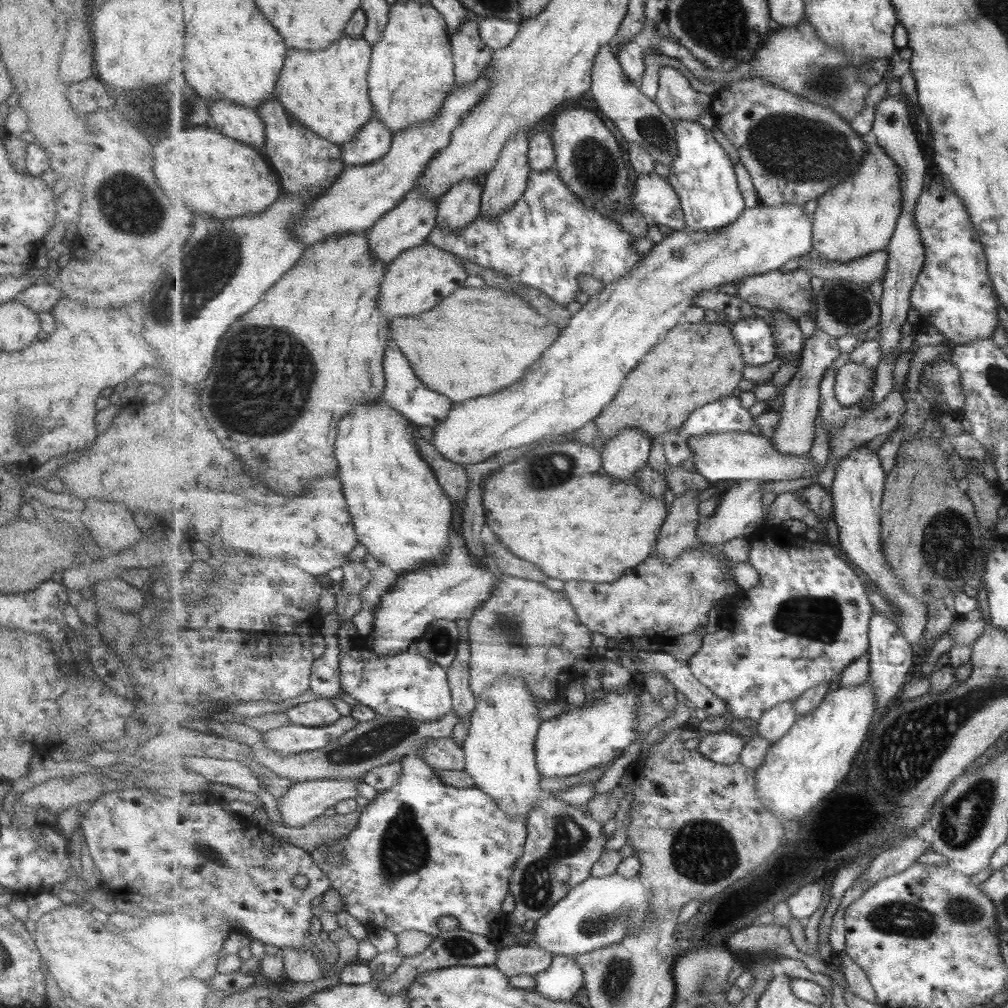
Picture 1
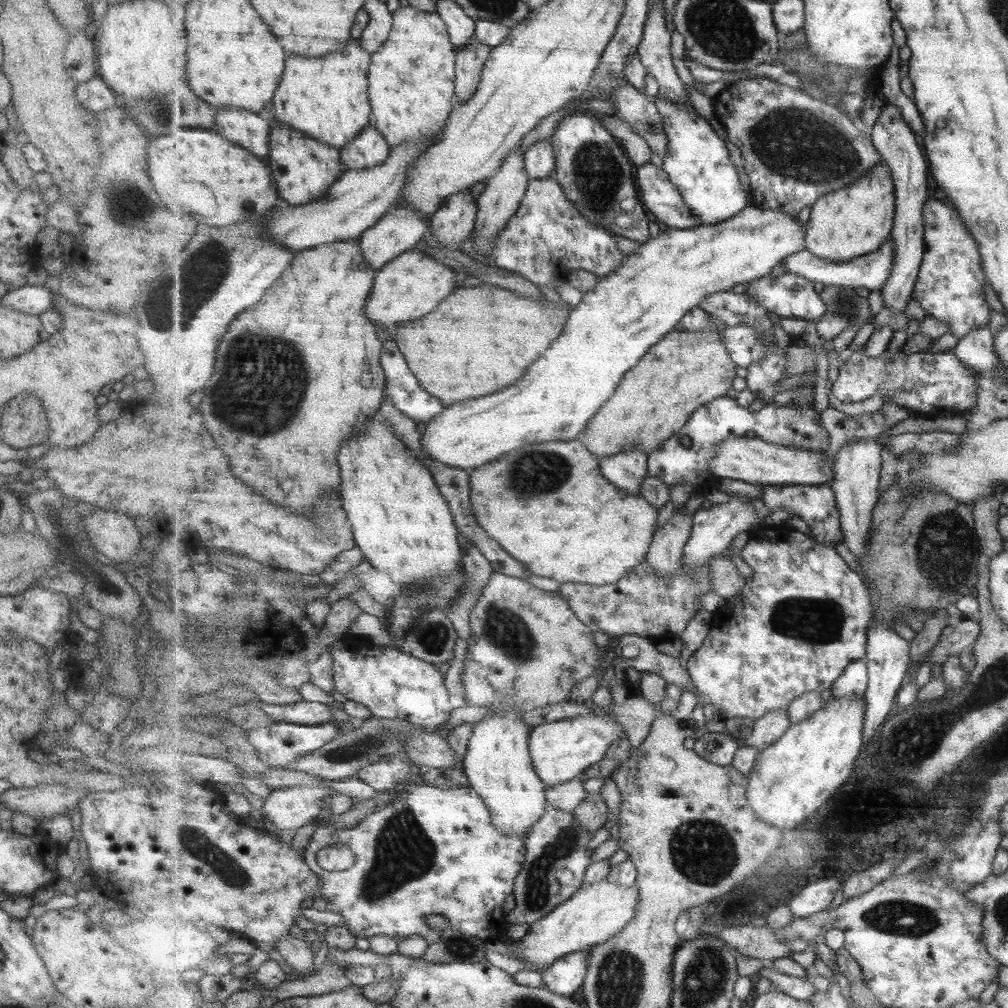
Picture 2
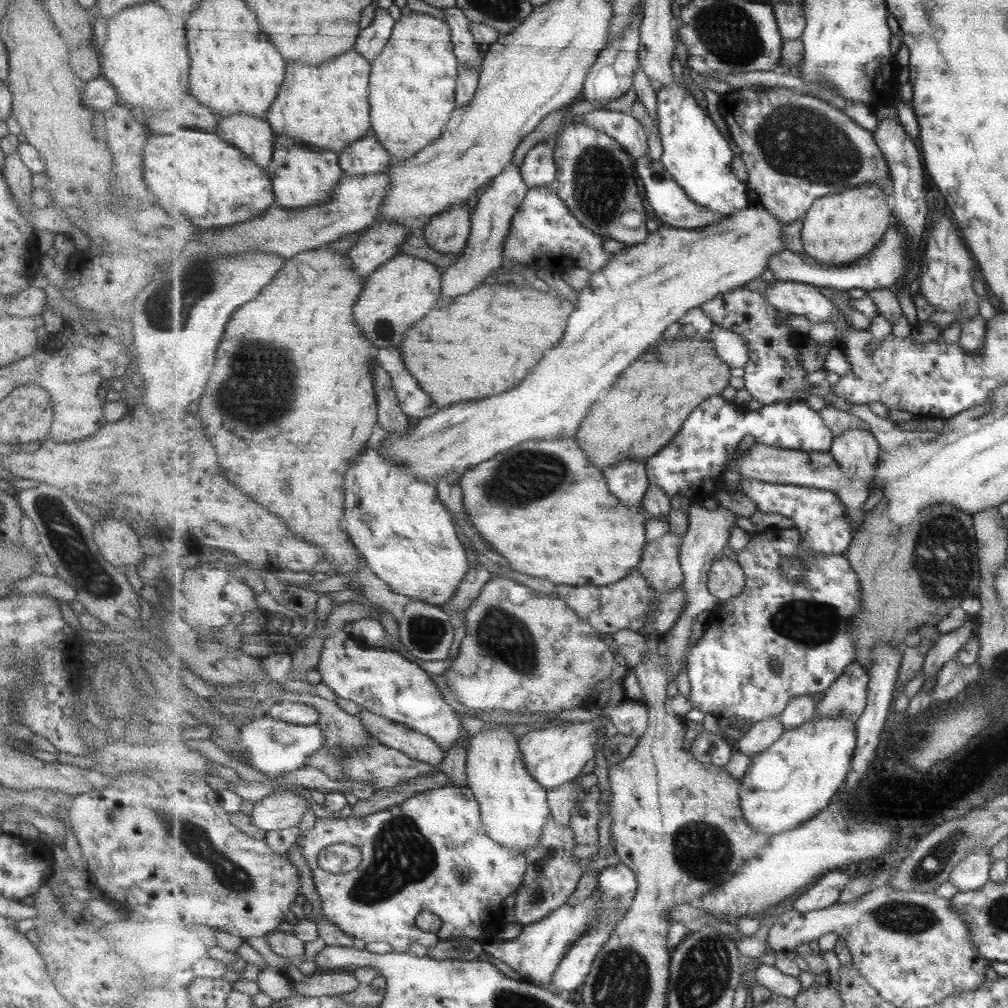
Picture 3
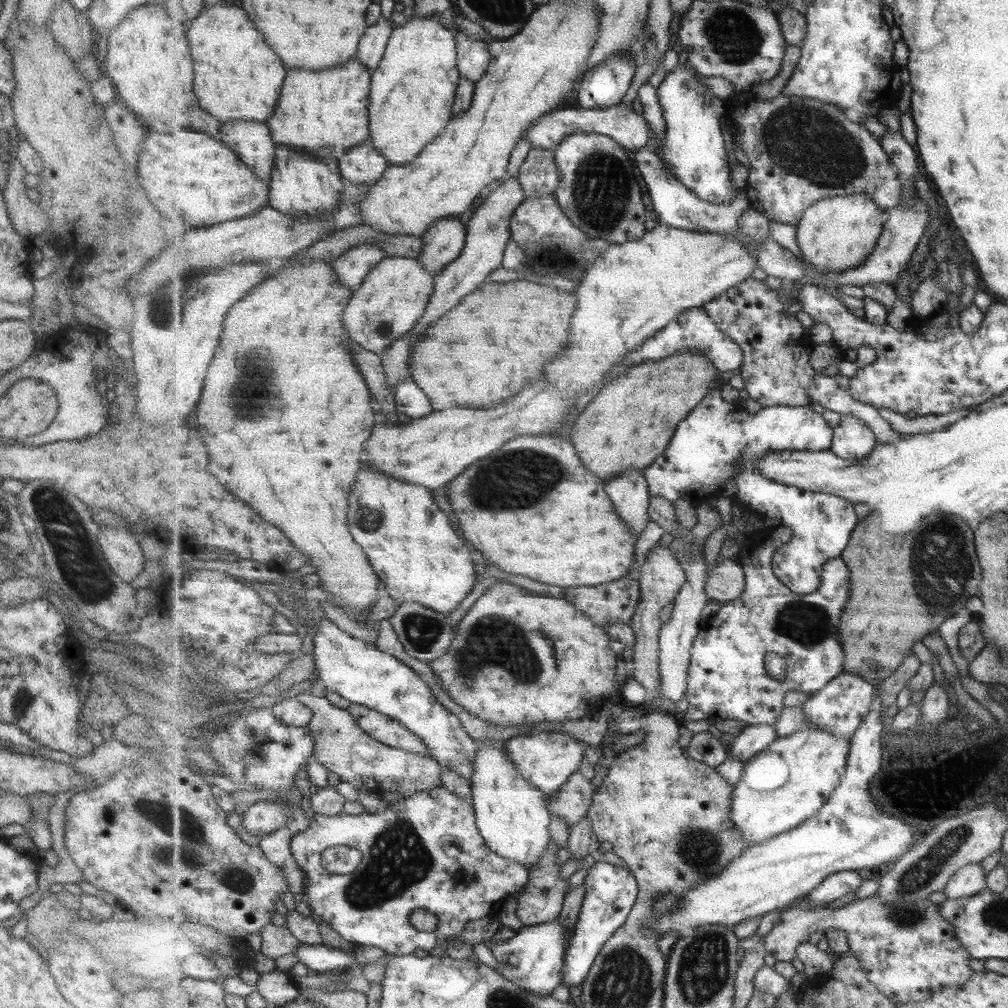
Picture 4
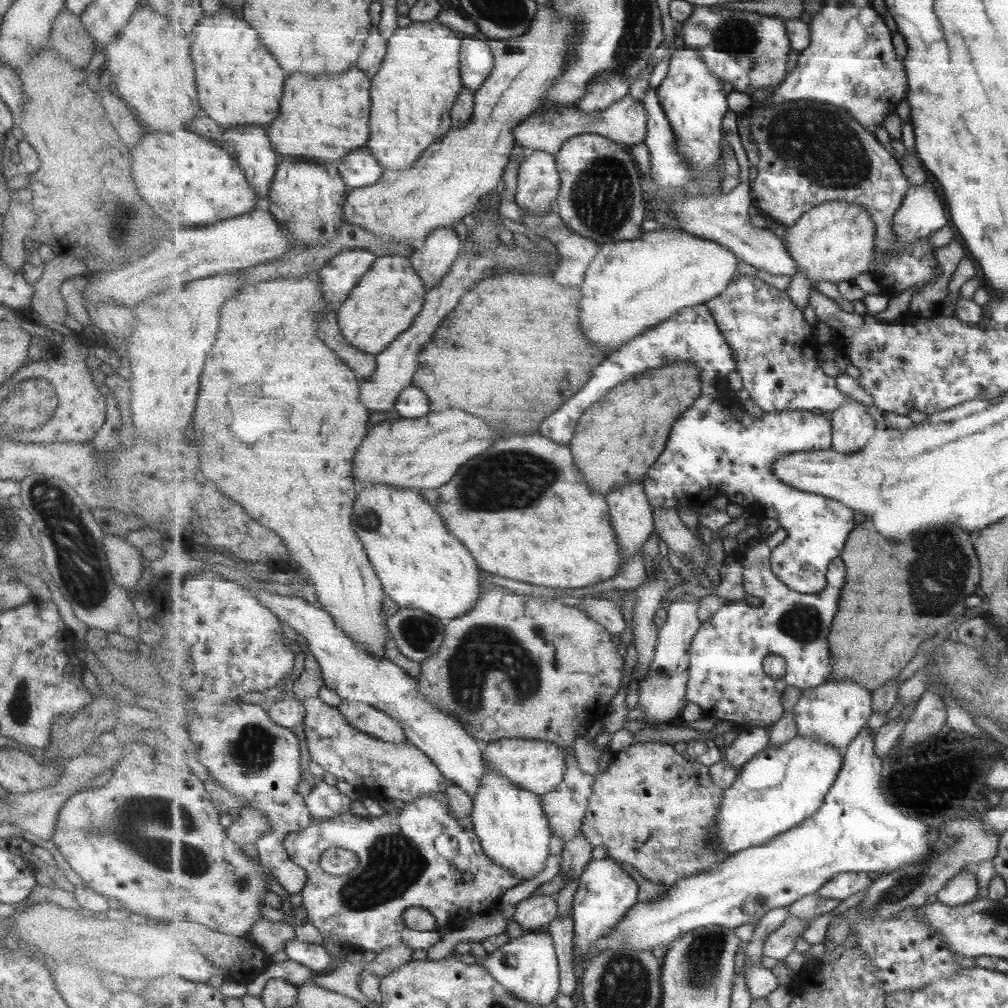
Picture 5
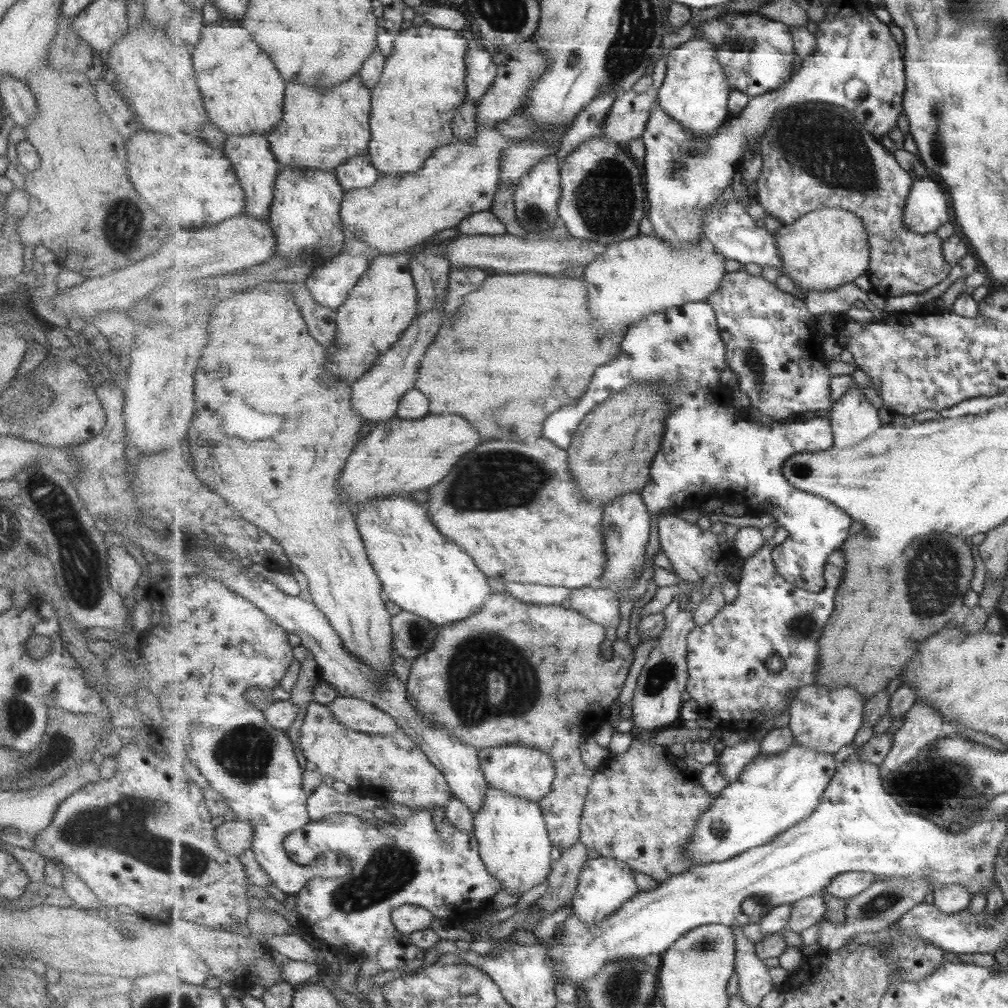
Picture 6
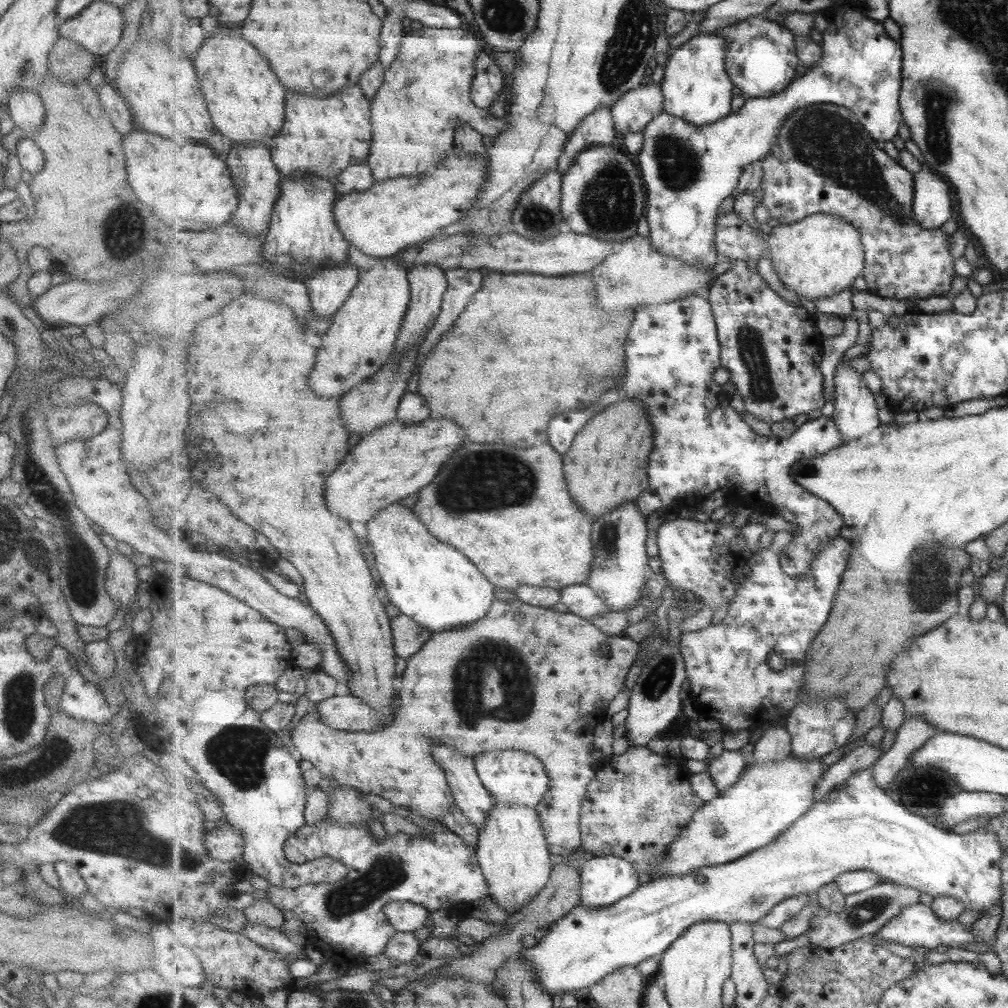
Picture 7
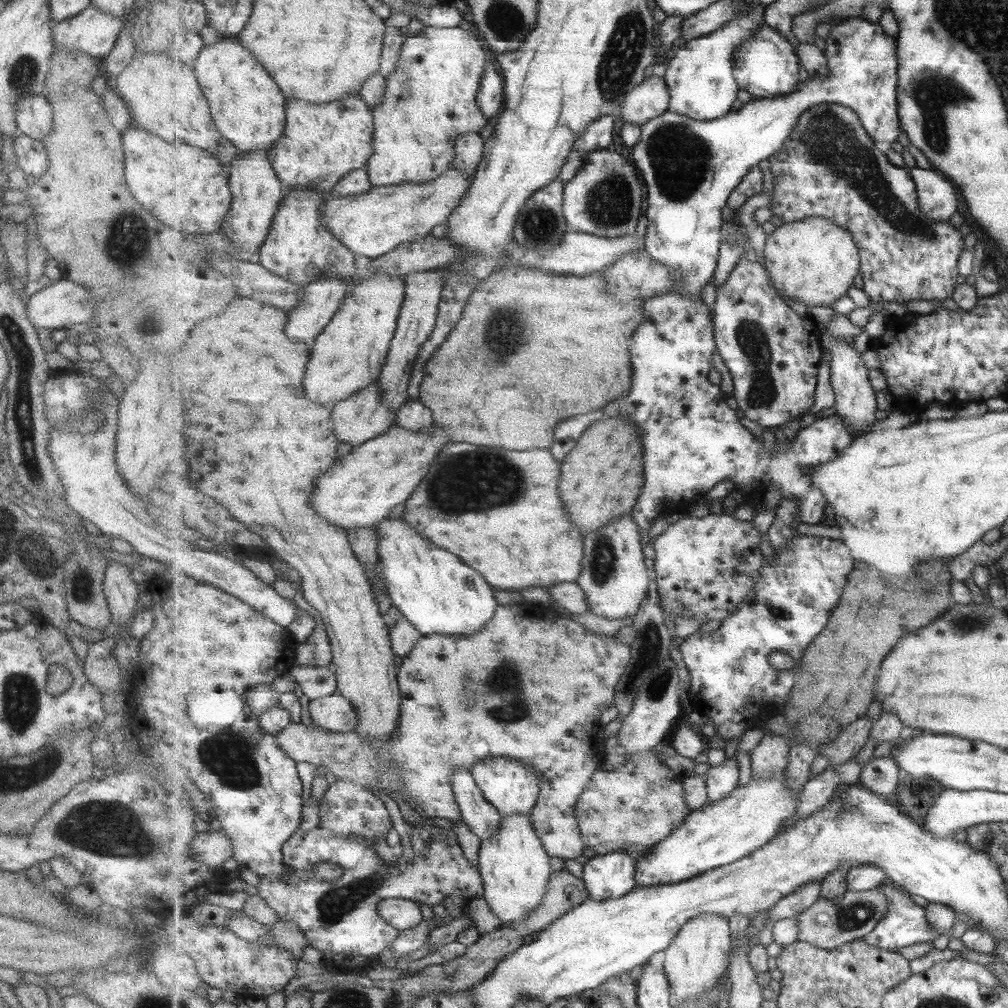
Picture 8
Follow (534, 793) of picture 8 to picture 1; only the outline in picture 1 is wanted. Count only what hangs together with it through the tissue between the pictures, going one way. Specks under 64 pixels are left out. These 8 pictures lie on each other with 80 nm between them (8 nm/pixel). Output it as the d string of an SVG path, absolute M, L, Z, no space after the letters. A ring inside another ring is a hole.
M642 679L625 684L623 688L626 692L622 695L617 694L615 690L604 690L605 698L601 701L595 701L595 704L591 707L573 707L566 713L542 722L536 742L536 761L538 762L539 772L545 778L565 778L565 776L573 776L579 774L579 772L597 768L601 764L614 761L623 754L625 748L635 742L638 737L638 710L646 690Z

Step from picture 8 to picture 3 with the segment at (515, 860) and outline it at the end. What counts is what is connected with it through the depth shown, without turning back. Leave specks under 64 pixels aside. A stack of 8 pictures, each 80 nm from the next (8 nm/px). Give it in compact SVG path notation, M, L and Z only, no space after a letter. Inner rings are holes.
M504 727L480 731L470 739L466 769L470 789L482 807L487 835L507 849L529 855L529 851L541 843L543 829L552 813L548 790L527 770L518 738Z

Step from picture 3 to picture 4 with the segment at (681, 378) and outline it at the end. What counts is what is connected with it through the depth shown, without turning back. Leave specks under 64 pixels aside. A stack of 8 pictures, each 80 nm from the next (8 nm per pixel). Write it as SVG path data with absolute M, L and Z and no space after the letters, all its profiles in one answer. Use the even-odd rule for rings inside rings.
M691 351L675 354L657 362L647 361L629 369L613 384L601 390L599 397L587 406L585 412L582 412L574 423L572 440L579 458L582 458L585 467L595 477L599 477L605 483L619 477L625 471L644 472L666 452L678 424L691 415L713 387L722 383L721 371L715 369L703 354Z

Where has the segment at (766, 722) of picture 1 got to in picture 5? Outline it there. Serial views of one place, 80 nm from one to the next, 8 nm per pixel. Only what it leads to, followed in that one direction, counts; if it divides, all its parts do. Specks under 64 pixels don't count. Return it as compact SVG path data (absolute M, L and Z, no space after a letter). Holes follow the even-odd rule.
M750 727L737 736L733 743L724 749L724 759L737 772L762 750L770 746L770 731L767 727Z

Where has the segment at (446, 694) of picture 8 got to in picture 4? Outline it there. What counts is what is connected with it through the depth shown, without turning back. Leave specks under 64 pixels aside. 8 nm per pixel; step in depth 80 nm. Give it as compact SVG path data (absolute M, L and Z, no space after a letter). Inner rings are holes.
M499 580L469 610L468 614L458 622L454 639L447 652L439 658L432 660L429 666L436 675L438 682L441 682L441 688L448 694L451 700L484 722L491 722L497 726L516 726L520 730L524 730L524 728L534 728L534 726L538 726L542 722L581 720L601 712L603 704L621 691L623 680L617 679L618 654L613 652L613 648L611 648L609 630L599 626L589 616L585 616L581 610L573 603L567 601L567 599L547 597L547 594L531 592L521 586ZM310 692L299 693L294 697L312 710L307 727L315 741L313 756L328 771L338 774L343 782L349 782L355 788L364 786L378 795L382 792L400 792L404 798L411 798L423 790L444 786L441 774L435 770L431 759L402 748L382 746L379 741L364 732L357 724L357 719L351 716L347 709L339 708L327 698L314 696ZM580 771L574 772L561 789L548 797L551 815L559 816L569 828L579 825L588 816L595 793L591 779L585 778Z

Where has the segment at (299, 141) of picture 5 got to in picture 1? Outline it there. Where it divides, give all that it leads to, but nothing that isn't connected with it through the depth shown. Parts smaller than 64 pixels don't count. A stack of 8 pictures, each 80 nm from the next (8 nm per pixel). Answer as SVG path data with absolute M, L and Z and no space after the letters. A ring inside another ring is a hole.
M343 38L319 52L291 50L275 97L294 119L311 128L319 137L340 146L351 142L374 115L369 81L372 47L365 38Z

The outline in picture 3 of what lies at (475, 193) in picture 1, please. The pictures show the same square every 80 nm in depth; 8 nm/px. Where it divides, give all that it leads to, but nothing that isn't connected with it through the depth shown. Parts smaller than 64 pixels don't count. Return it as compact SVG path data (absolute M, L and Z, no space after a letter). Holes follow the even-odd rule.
M456 204L432 219L422 231L433 250L460 256L467 248L472 231L472 210L466 204Z

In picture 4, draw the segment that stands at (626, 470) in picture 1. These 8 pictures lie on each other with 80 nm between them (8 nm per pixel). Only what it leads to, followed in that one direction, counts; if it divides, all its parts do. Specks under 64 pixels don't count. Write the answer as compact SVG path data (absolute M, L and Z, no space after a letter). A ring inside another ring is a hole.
M625 471L606 483L606 491L622 521L636 536L640 536L651 519L652 496L645 472Z

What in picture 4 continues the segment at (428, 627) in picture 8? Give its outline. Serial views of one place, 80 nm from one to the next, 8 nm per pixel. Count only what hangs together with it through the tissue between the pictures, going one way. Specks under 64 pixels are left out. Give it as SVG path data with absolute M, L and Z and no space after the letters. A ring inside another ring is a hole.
M364 466L361 477L352 486L350 529L370 558L378 577L384 582L389 596L401 603L417 602L448 616L470 596L475 582L479 579L480 566L475 553L455 532L449 516L439 510L432 491L424 486L397 481L377 469Z

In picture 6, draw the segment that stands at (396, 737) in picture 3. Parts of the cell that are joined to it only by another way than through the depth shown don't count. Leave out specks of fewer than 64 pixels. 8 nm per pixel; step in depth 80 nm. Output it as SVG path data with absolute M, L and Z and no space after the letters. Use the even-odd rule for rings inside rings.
M339 696L328 707L334 717L349 730L386 735L399 728L390 714L379 710L368 700Z

